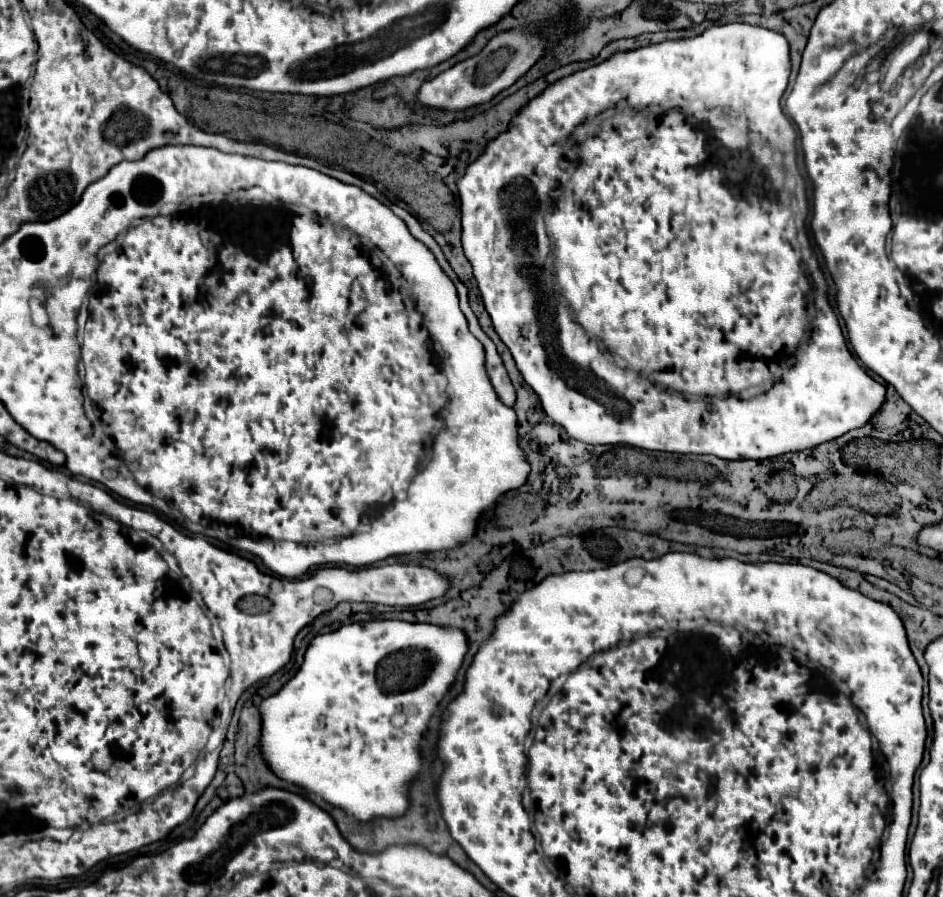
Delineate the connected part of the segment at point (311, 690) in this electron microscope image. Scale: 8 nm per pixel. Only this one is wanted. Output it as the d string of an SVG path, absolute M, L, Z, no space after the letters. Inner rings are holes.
M379 619L379 621L363 621L363 623L349 623L339 627L337 631L317 635L313 637L311 645L307 647L305 661L295 673L293 679L289 679L281 691L267 697L261 703L261 755L265 757L265 765L277 773L277 777L283 777L283 781L291 781L293 785L299 785L319 797L323 797L329 805L343 809L345 813L351 813L359 821L375 821L375 819L393 819L407 813L411 799L409 799L409 785L419 777L423 759L421 759L421 735L427 733L431 715L437 711L439 703L447 697L451 685L455 683L455 677L461 669L463 657L467 653L467 641L465 633L461 629L445 629L429 623L407 623L407 621L395 621L395 619ZM403 715L403 721L399 725L393 725L393 717Z

